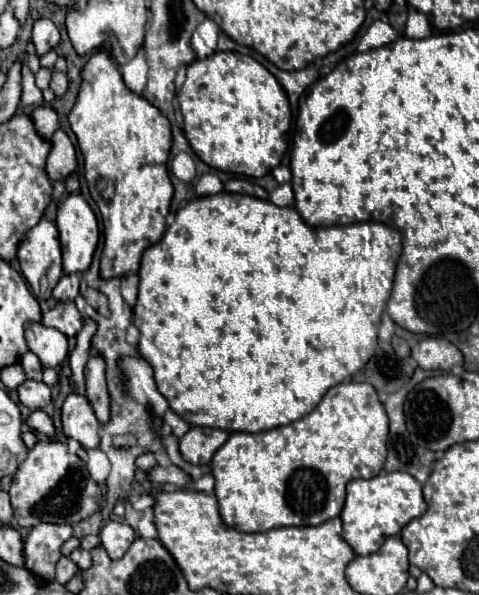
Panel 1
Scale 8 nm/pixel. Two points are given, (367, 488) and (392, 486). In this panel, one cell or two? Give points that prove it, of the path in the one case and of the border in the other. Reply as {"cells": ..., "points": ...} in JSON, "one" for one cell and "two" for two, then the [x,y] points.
{"cells":"one","points":[[369,499]]}

